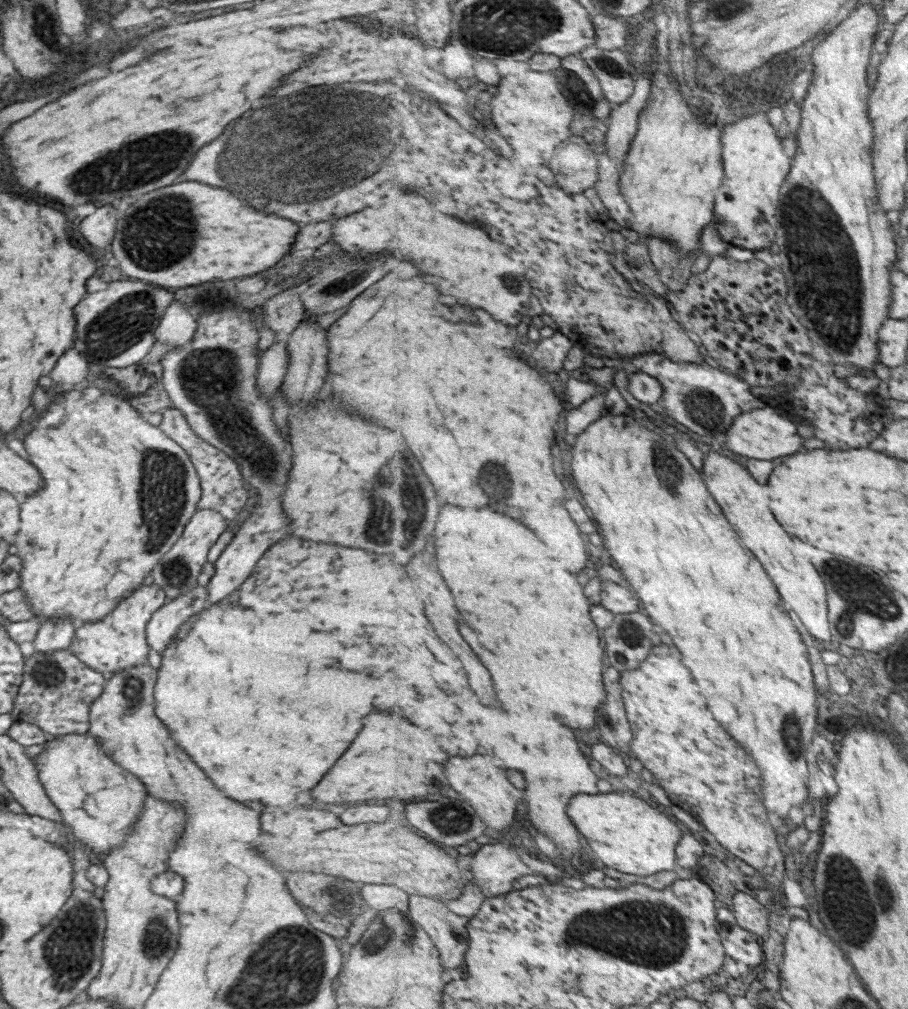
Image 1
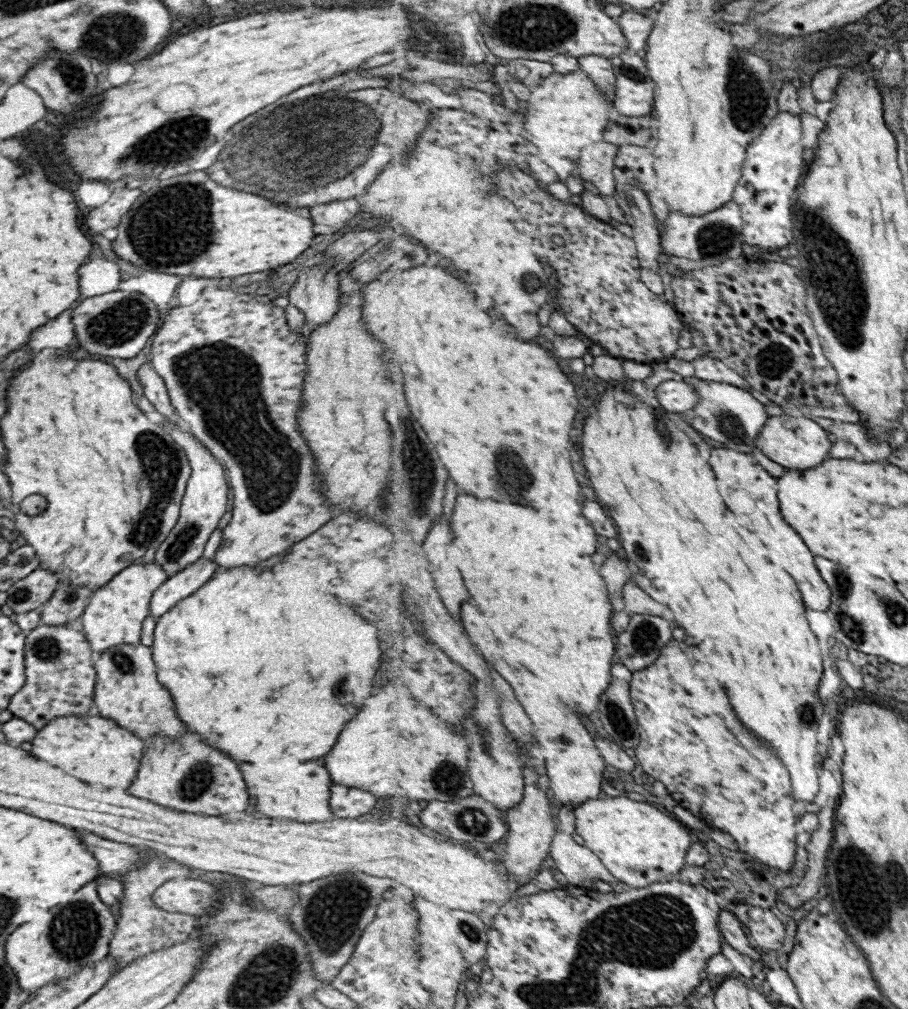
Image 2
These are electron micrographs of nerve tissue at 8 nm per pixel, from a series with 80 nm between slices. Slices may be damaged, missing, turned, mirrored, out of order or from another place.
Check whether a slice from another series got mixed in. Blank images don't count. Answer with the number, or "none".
none

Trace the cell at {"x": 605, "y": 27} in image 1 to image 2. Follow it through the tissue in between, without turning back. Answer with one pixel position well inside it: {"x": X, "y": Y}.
{"x": 638, "y": 26}

